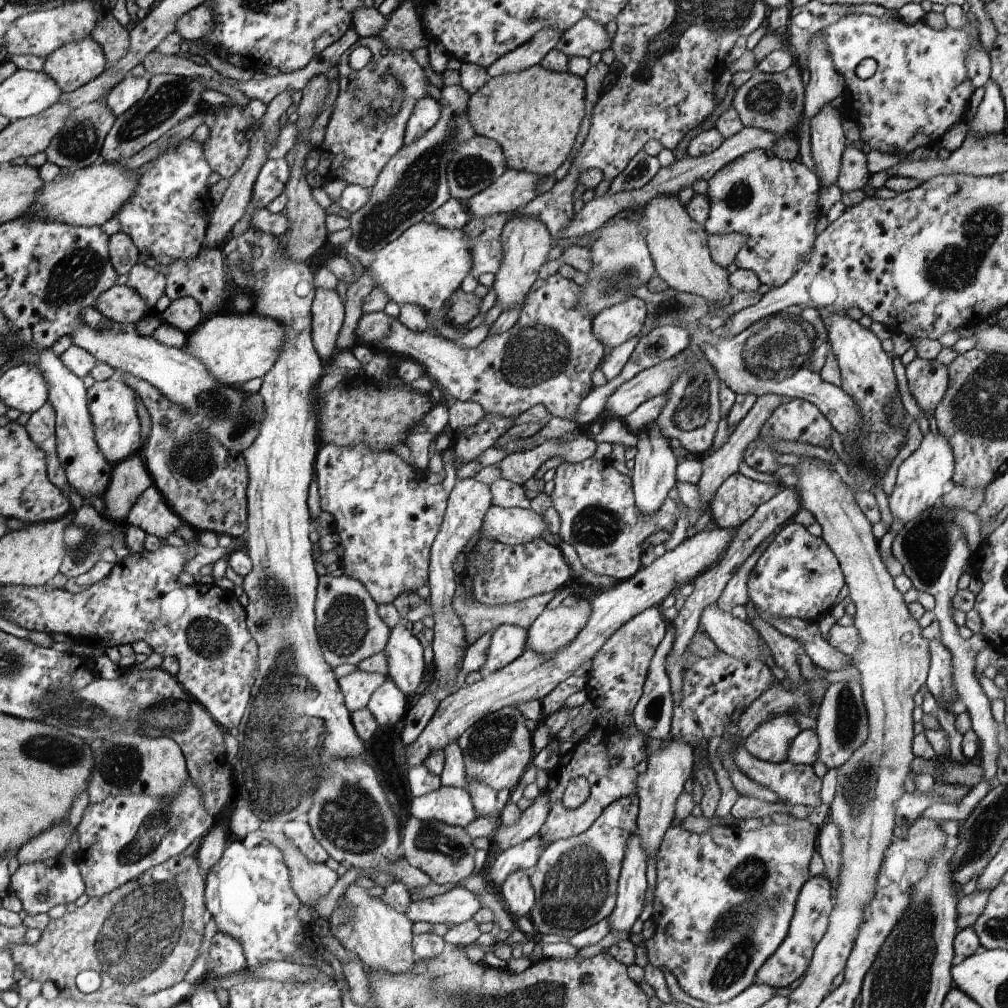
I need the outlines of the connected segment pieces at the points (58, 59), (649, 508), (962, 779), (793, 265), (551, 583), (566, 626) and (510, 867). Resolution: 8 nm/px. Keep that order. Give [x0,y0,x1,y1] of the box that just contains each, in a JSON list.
[[43,36,104,93],[631,423,678,517],[929,741,983,788],[703,149,822,289],[471,537,570,607],[526,597,592,654],[490,835,546,890]]

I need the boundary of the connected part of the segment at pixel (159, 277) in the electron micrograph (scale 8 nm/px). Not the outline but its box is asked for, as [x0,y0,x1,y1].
[127,263,166,309]

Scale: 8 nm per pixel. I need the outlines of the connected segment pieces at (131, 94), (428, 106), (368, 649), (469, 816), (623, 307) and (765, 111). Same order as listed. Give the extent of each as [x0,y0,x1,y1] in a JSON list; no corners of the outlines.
[[104,73,149,117],[404,97,443,145],[316,574,391,669],[410,785,477,828],[594,297,647,348],[729,63,805,136]]

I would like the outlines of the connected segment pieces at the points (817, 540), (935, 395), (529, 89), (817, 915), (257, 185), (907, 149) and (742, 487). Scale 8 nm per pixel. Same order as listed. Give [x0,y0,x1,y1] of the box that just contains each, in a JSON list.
[[749,522,845,622],[905,357,949,414],[468,64,586,178],[755,876,833,990],[251,159,290,209],[820,13,978,156],[709,472,781,529]]

